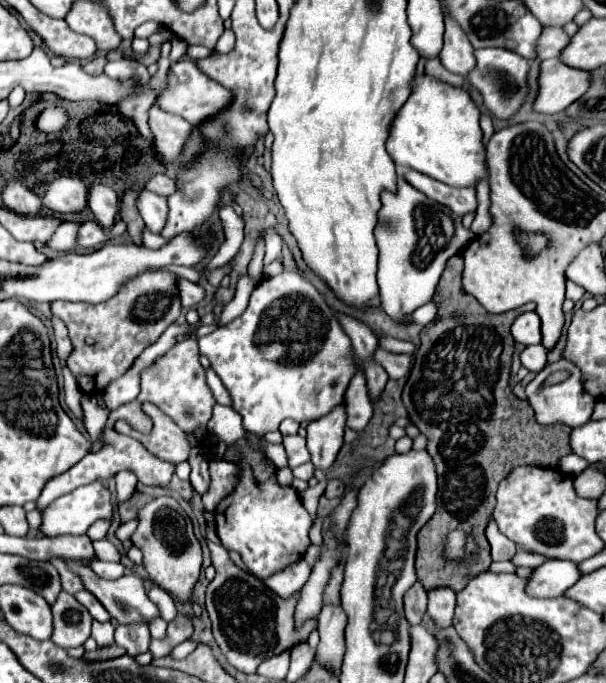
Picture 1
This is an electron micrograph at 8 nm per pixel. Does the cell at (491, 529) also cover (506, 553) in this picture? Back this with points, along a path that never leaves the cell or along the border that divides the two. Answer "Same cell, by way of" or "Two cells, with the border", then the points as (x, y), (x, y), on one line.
Same cell, by way of (497, 541)

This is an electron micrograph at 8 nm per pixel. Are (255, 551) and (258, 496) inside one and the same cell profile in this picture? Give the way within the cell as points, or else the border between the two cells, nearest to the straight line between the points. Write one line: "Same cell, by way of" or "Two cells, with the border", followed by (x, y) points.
Same cell, by way of (254, 524)

